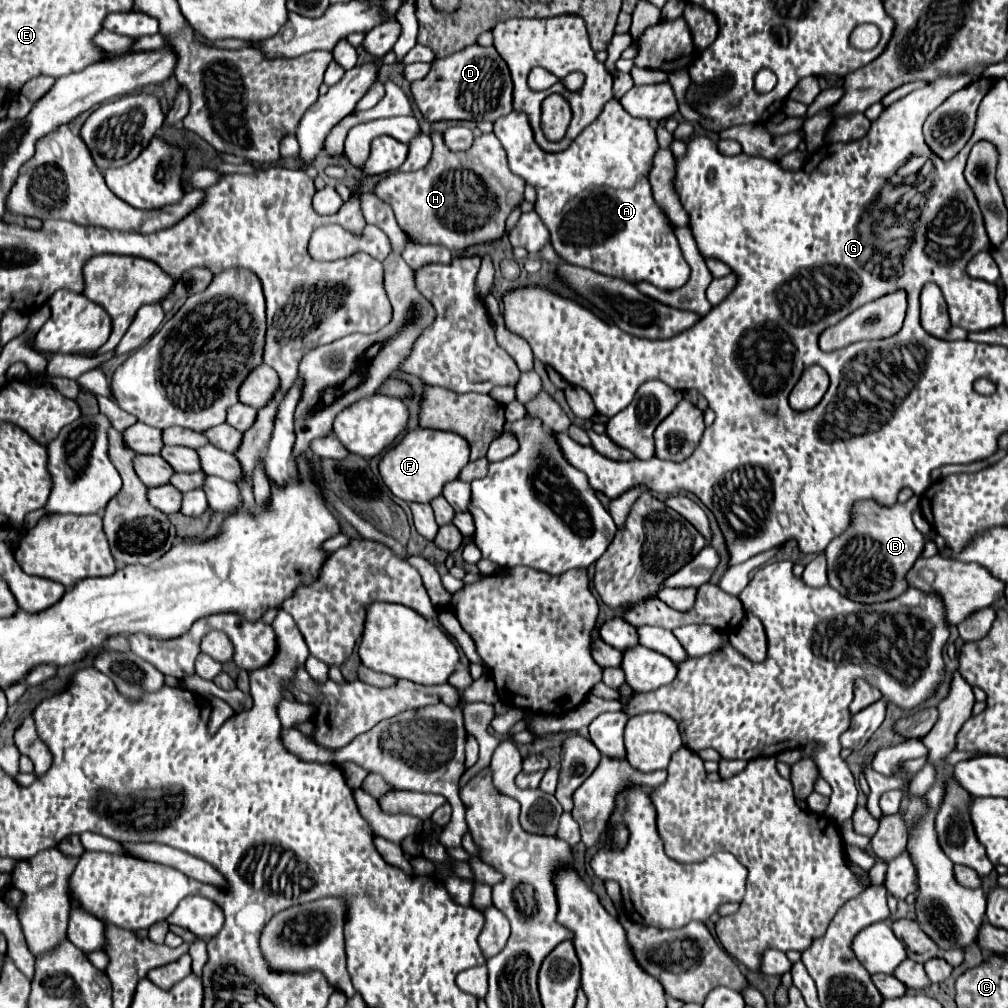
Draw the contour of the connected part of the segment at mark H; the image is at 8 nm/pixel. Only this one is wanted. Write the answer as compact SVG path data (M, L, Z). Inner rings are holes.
M432 132L430 138L434 142L434 152L428 168L422 168L420 172L412 174L396 174L394 178L382 178L376 184L374 194L392 206L400 228L406 234L410 234L410 238L420 240L422 244L440 242L448 250L462 252L472 244L498 240L504 234L508 214L524 200L524 180L510 172L504 148L500 148L500 142L496 140L494 134L482 134L480 138L476 138L476 144L468 152L448 150L442 132Z

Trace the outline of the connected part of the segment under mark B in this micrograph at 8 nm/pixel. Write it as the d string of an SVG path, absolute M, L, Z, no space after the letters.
M914 496L906 504L876 504L876 500L860 500L852 506L850 526L832 540L824 554L828 562L828 584L850 600L872 604L900 596L908 590L904 580L916 558L922 554L924 536L912 522L912 510L918 508Z

